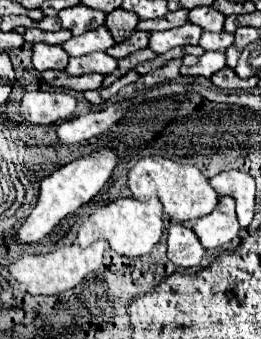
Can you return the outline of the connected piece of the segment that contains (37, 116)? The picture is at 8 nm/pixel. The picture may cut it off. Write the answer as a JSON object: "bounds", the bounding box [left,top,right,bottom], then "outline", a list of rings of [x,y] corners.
{"bounds":[21,92,75,126],"outline":[[[25,92],[21,100],[21,114],[31,124],[53,126],[71,118],[75,106],[75,98],[67,92]]]}

